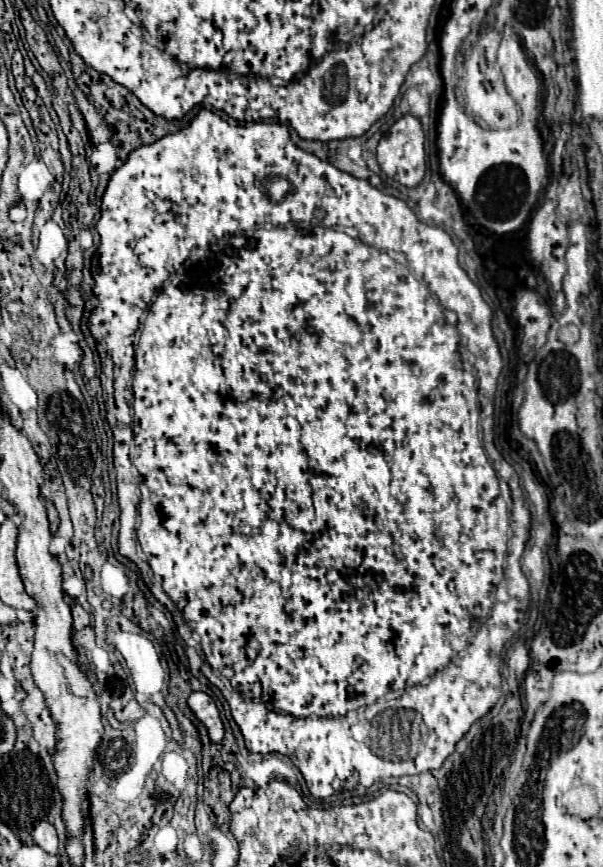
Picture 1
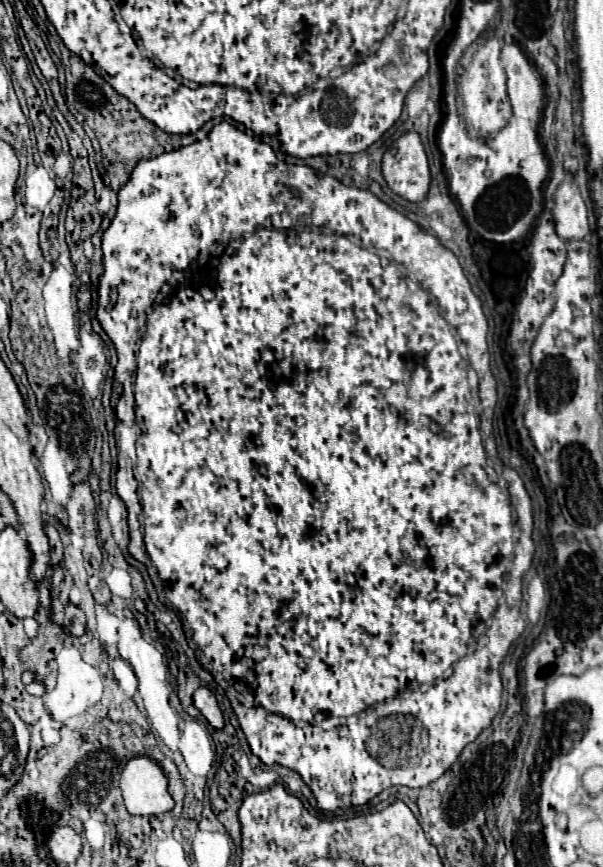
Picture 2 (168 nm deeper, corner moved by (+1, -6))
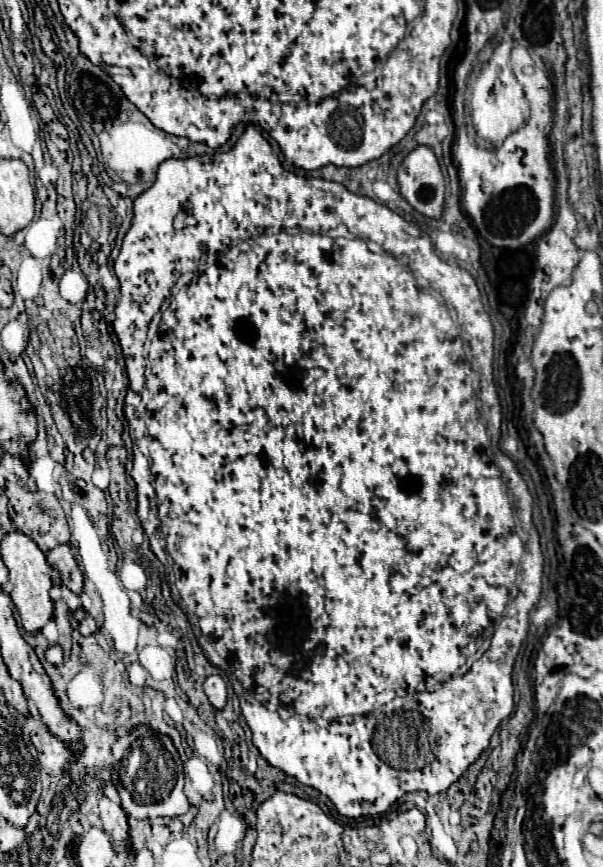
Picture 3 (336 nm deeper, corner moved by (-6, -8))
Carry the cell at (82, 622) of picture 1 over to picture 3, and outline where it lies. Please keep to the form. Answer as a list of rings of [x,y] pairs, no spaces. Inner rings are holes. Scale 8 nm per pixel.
[[[77,610],[77,612],[73,614],[73,618],[71,618],[71,624],[73,624],[73,628],[77,628],[83,636],[89,636],[89,634],[93,634],[93,632],[97,630],[95,620],[93,620],[85,610]]]

